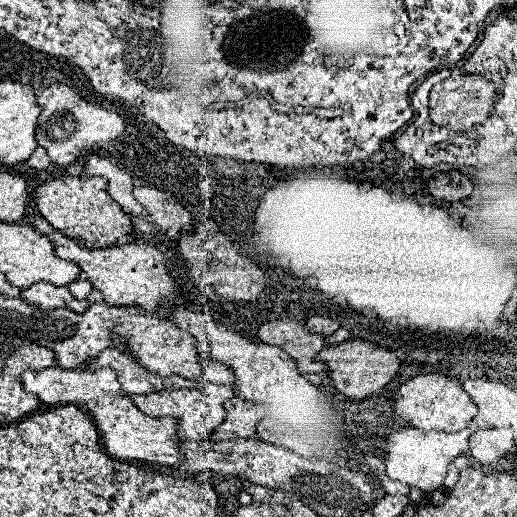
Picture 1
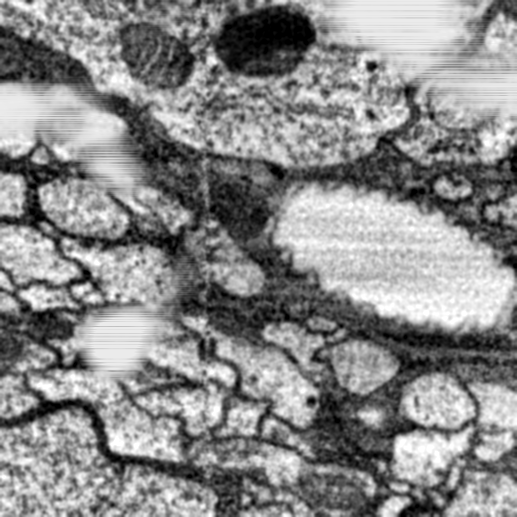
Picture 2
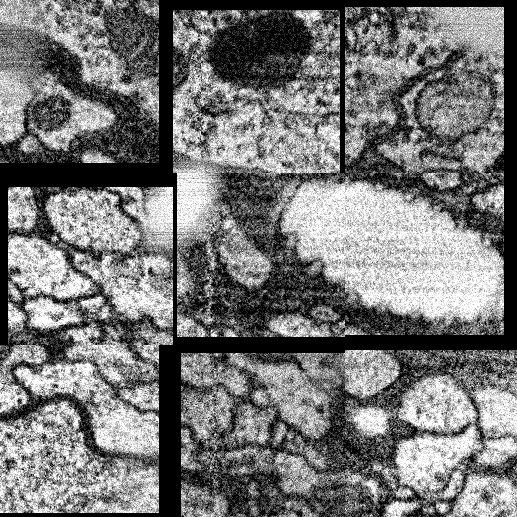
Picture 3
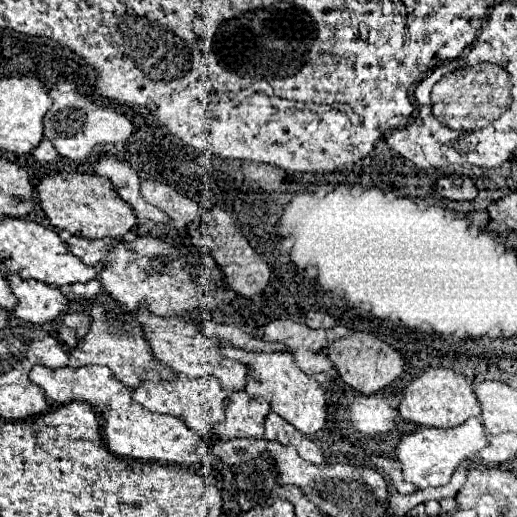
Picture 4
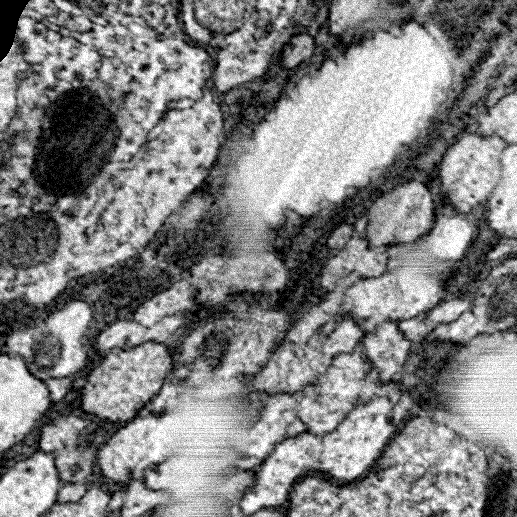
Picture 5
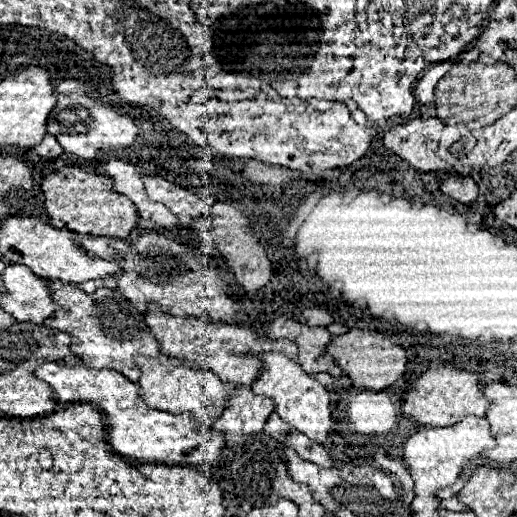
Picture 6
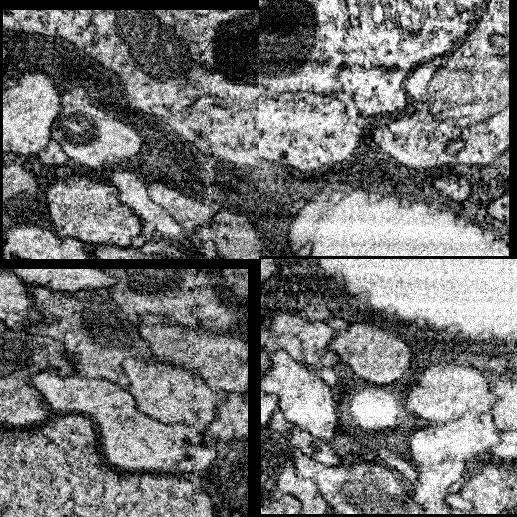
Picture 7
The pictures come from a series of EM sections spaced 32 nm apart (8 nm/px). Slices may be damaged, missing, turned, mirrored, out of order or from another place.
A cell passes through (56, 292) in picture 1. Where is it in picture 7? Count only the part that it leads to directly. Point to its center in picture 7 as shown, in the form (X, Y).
(3, 296)

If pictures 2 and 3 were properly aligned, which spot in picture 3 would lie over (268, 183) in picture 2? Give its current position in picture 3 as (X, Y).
(273, 174)

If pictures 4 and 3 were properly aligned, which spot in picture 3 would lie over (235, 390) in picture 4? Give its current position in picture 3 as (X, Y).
(243, 398)

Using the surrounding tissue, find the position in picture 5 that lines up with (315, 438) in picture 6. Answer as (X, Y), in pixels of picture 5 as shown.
(442, 299)

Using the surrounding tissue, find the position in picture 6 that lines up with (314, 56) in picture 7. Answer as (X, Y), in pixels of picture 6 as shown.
(323, 59)

